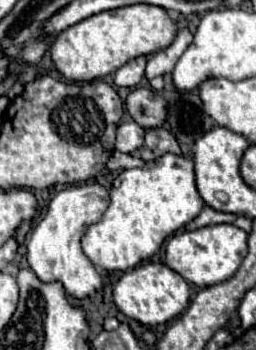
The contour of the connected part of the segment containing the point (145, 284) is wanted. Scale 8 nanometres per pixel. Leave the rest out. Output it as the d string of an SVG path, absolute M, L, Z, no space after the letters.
M147 262L133 268L133 272L125 272L121 276L121 280L113 288L113 300L127 318L133 318L145 326L165 324L177 318L187 308L189 284L169 266L161 262Z

